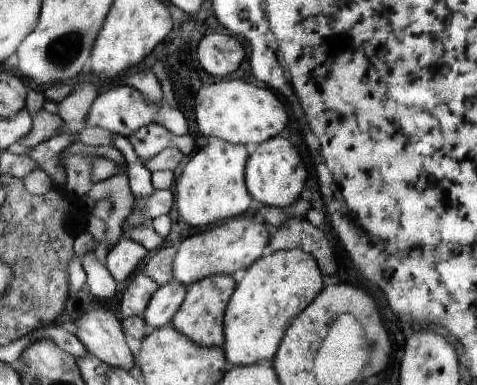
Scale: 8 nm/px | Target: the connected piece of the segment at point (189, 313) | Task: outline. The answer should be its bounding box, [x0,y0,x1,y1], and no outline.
[172,275,236,347]

